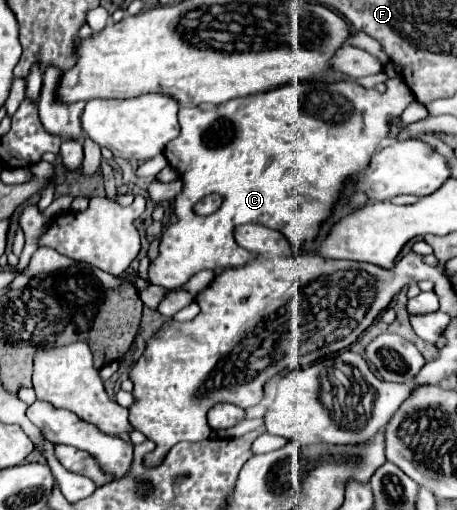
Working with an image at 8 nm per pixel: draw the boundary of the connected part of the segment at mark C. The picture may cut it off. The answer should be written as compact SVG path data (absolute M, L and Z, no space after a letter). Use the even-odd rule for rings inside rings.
M395 77L387 81L385 93L365 89L349 81L299 81L267 93L241 97L239 101L227 101L209 109L205 115L199 107L181 107L181 135L169 141L165 157L183 179L183 189L173 203L177 223L165 229L161 235L159 257L151 261L151 283L175 289L185 285L191 275L203 269L241 267L253 261L255 254L238 246L233 237L235 227L241 223L259 223L281 231L293 249L301 249L305 243L315 241L321 225L333 213L345 183L353 175L361 173L361 169L367 169L377 145L389 135L391 121L399 119L403 109L414 100L413 91L405 85L405 81ZM211 193L219 193L223 197L223 205L209 217L197 217L193 213L193 205Z

